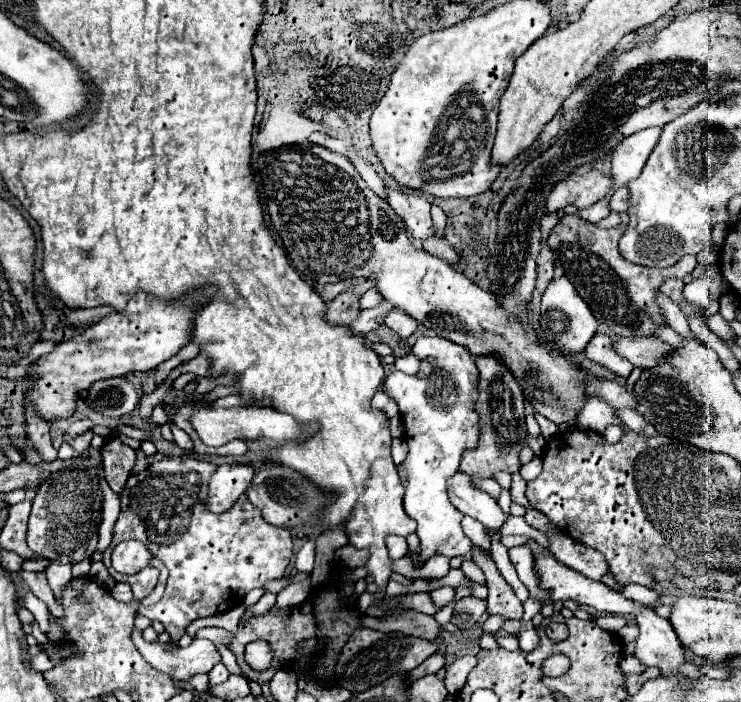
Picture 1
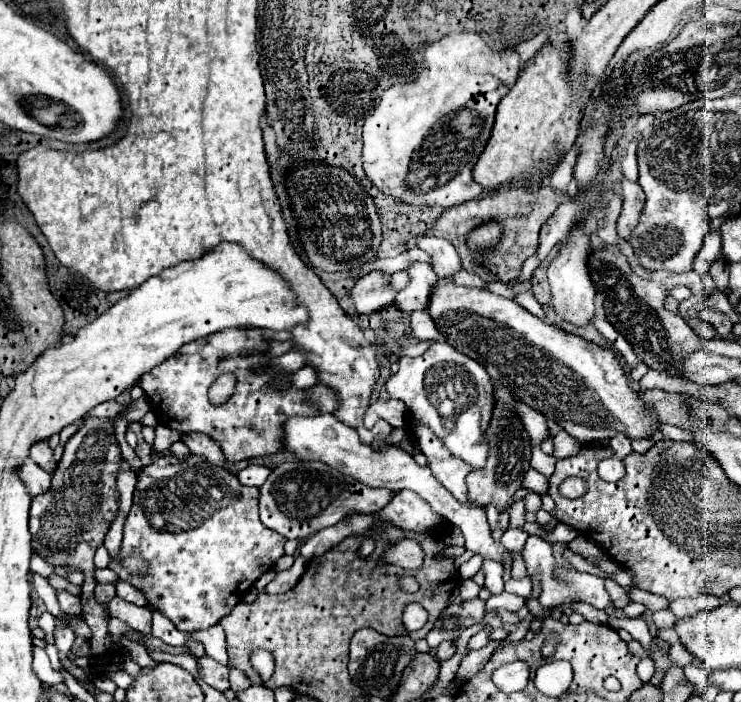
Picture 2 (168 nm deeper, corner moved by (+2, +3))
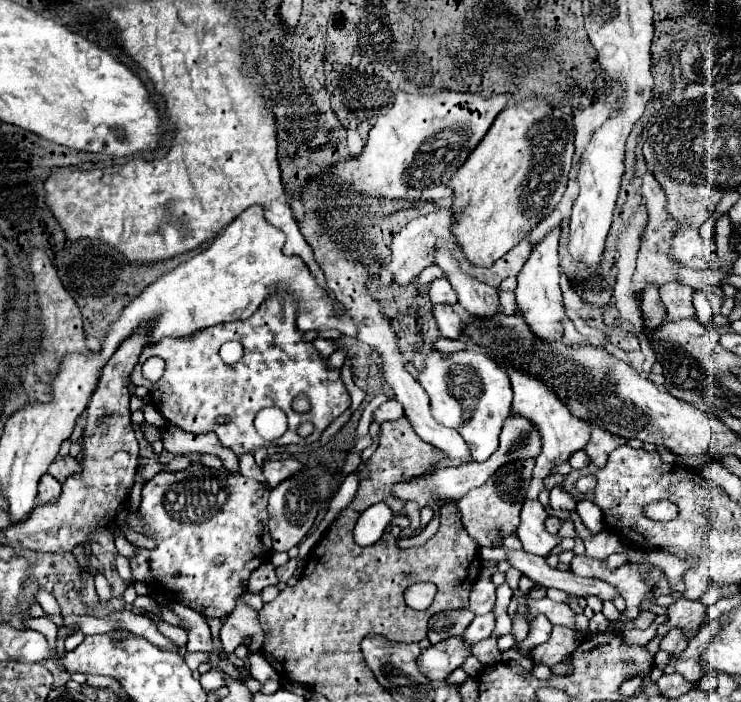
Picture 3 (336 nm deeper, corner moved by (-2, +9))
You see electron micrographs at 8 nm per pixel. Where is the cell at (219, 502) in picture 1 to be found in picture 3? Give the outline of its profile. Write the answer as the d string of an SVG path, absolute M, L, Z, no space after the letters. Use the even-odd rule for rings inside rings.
M281 459L281 461L267 461L263 467L263 475L267 477L271 487L277 487L283 483L283 479L289 479L295 475L295 471L301 471L303 465L297 459Z

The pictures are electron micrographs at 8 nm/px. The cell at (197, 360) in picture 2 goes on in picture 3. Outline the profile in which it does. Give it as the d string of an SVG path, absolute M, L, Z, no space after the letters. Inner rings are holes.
M279 291L279 295L271 295L271 299L267 299L251 319L219 323L215 327L207 327L207 331L187 335L187 339L161 339L155 347L145 347L130 381L135 386L149 389L153 407L169 423L195 435L215 431L219 443L235 455L253 453L259 447L311 445L321 437L331 421L351 405L349 391L341 381L341 371L331 369L327 359L321 357L311 343L303 341L303 333L295 327L295 299L291 299L291 295L283 295L283 291ZM225 341L239 341L243 345L243 357L235 365L227 365L219 357L219 347ZM153 355L163 357L167 365L163 377L152 385L143 377L142 365ZM301 393L311 401L311 411L307 413L295 413L291 409L291 401ZM263 407L279 407L289 417L289 429L285 435L271 443L261 439L253 427L253 419ZM217 415L227 415L227 423L217 425ZM305 421L313 423L315 431L303 439L297 435L297 427Z

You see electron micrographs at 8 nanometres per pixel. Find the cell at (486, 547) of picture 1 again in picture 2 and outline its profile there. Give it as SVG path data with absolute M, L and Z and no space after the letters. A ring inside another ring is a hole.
M483 559L481 571L485 575L485 587L491 593L501 593L503 591L503 565L499 561Z

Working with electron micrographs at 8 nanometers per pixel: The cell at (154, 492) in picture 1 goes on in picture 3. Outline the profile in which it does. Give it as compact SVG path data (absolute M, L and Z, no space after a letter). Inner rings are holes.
M195 463L179 473L157 473L151 481L145 483L139 507L145 525L151 529L149 537L157 541L157 549L149 551L139 547L139 555L131 561L135 581L147 583L153 595L161 595L187 605L205 617L229 615L235 609L235 599L241 585L245 585L249 575L273 555L273 541L267 527L267 499L269 491L259 481L247 479L241 473L231 473L227 469L211 469ZM217 555L225 557L223 565L213 563Z

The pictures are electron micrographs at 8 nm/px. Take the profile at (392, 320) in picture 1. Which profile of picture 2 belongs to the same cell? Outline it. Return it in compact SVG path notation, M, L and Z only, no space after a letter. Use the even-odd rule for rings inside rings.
M413 311L409 315L409 323L411 323L411 333L421 339L421 341L435 341L439 339L439 331L435 329L431 317L427 315L427 311Z

